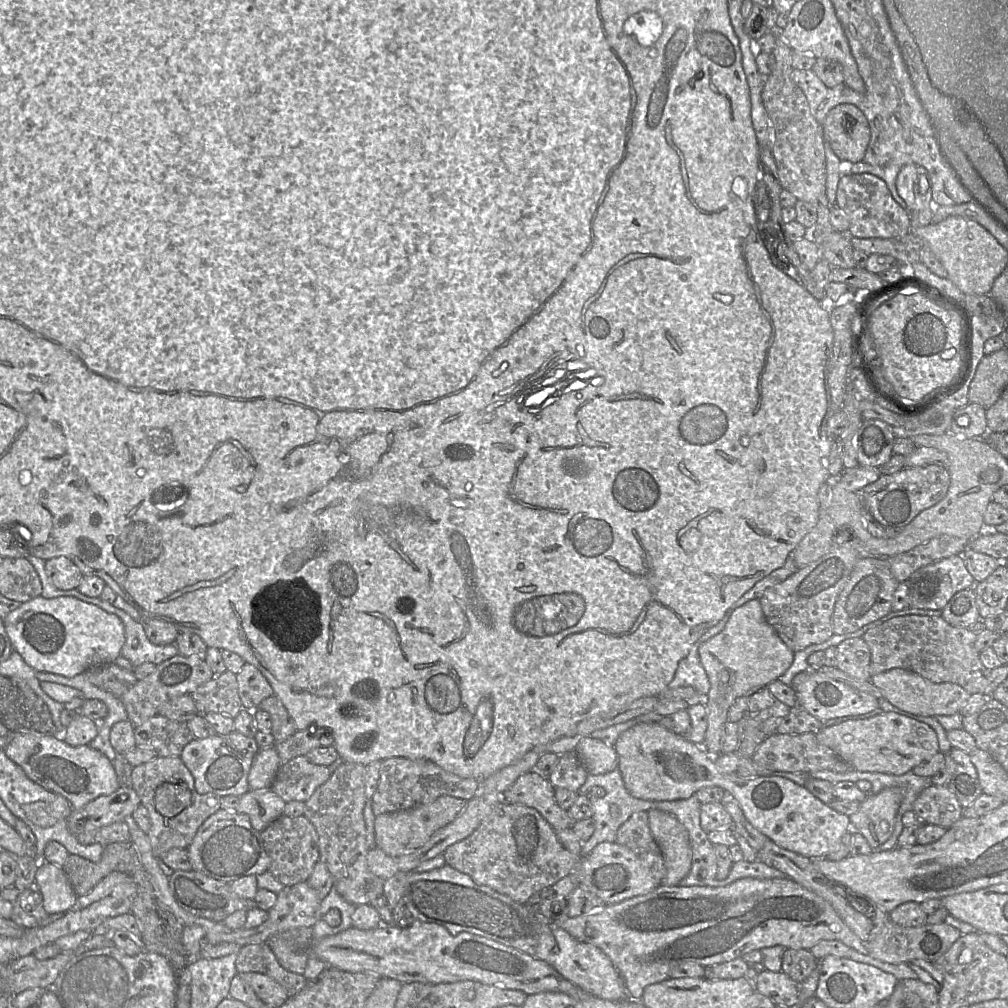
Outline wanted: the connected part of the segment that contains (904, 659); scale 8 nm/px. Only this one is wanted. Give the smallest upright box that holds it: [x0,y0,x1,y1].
[862,615,991,695]

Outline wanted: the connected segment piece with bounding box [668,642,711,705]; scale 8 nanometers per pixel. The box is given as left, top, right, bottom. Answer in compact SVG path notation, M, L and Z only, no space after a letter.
M696 642L689 654L679 662L675 676L669 683L668 688L674 689L683 686L691 686L701 695L706 705L706 696L709 693L711 684L700 662L698 653L698 646L700 644L700 642Z

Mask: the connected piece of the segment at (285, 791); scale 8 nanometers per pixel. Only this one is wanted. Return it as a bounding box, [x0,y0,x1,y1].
[270,755,330,803]

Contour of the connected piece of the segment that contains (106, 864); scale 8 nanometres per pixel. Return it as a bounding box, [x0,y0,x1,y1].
[63,851,119,895]

